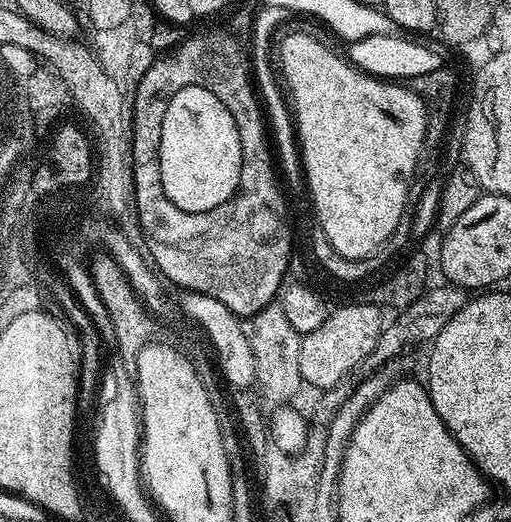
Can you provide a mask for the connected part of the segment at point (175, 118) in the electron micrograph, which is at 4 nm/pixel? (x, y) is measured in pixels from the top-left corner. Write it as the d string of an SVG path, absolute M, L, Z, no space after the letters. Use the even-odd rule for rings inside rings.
M188 86L172 96L164 115L159 164L164 192L186 212L206 212L236 193L241 172L239 133L232 113L207 88Z

